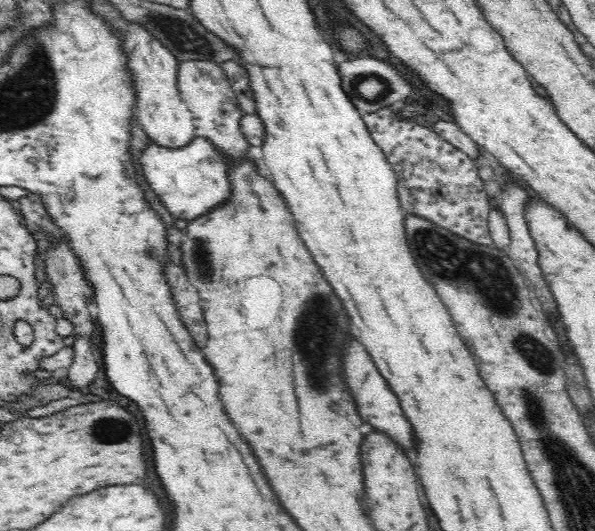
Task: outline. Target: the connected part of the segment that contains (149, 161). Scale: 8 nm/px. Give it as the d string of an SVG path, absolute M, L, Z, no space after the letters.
M199 135L183 149L169 149L167 144L151 141L137 153L139 173L157 195L157 203L163 203L171 215L183 217L183 220L197 219L224 204L232 195L232 182L228 178L231 168L247 162L247 159L244 155L225 154L217 145Z

